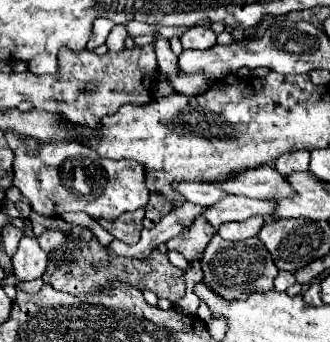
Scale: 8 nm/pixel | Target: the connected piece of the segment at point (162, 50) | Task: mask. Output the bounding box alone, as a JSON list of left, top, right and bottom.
[154,37,178,75]

